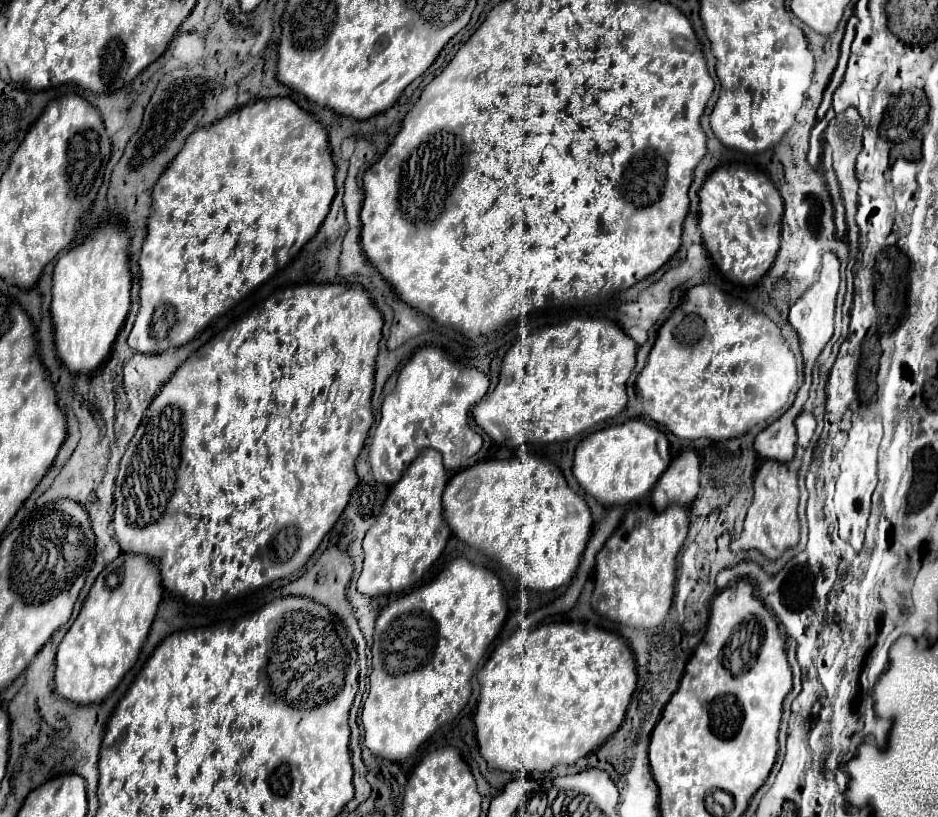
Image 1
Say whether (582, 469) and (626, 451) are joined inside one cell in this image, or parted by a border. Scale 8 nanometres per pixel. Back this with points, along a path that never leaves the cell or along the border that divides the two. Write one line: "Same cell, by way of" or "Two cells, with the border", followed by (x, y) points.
Same cell, by way of (604, 459)

